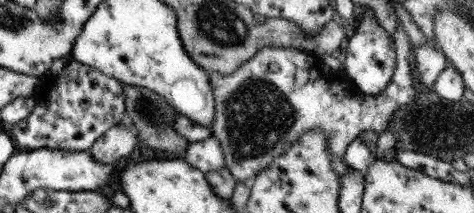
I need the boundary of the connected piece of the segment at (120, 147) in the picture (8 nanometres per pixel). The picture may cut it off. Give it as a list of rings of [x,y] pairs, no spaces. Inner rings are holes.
[[[116,124],[90,147],[89,152],[98,162],[111,164],[129,155],[137,147],[138,141],[137,135],[129,132],[127,126]]]

